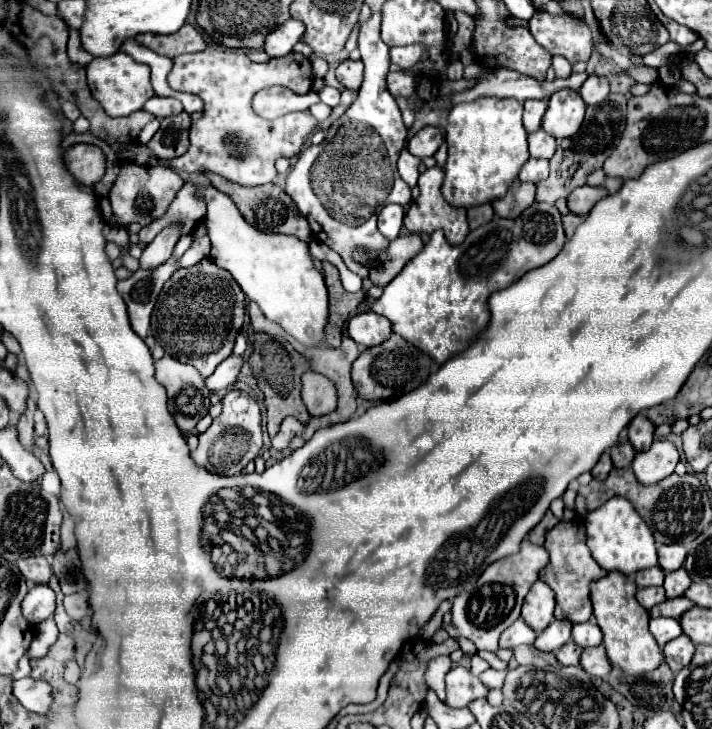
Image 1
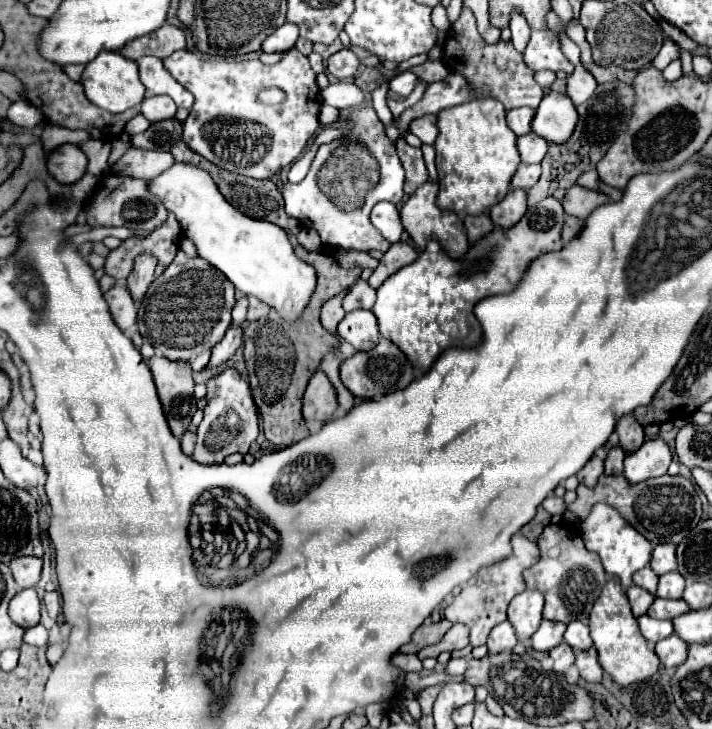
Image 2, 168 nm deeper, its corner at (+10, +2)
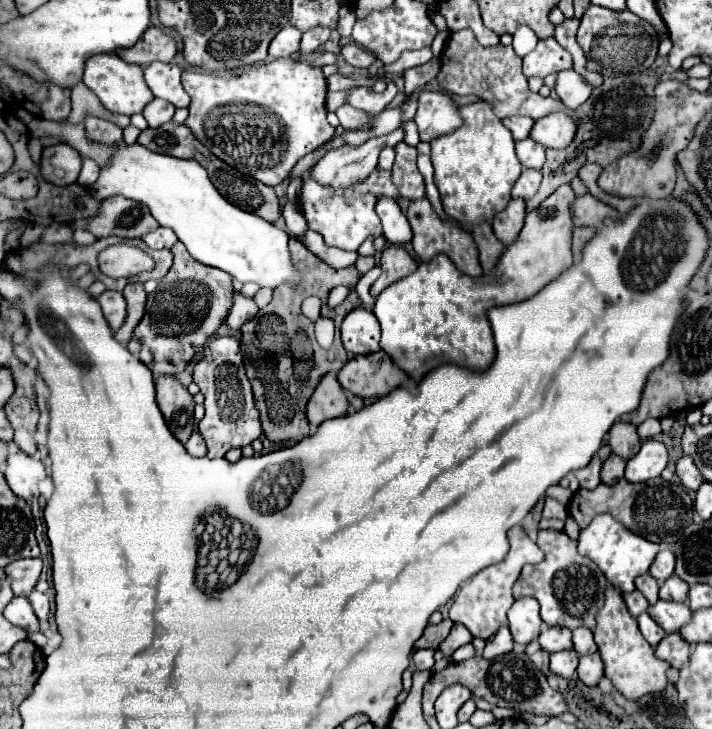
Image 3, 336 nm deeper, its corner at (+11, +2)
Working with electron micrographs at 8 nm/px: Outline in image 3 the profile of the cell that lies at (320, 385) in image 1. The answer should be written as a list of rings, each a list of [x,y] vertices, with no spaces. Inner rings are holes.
[[[334,374],[322,376],[318,382],[312,398],[308,400],[308,410],[306,418],[310,422],[310,432],[314,434],[316,428],[328,420],[328,418],[338,418],[348,412],[348,400],[336,380]]]

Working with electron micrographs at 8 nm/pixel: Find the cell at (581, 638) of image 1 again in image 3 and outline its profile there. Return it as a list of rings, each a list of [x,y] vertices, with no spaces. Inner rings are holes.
[[[584,626],[572,630],[572,644],[574,644],[574,650],[584,656],[584,654],[594,654],[596,652],[596,644],[594,644],[594,638],[592,638],[592,632]]]

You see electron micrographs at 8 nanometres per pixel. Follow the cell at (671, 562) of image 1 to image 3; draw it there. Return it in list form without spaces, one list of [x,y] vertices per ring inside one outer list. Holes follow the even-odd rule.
[[[660,550],[650,566],[650,574],[658,580],[658,584],[670,578],[674,574],[674,554],[670,550]]]

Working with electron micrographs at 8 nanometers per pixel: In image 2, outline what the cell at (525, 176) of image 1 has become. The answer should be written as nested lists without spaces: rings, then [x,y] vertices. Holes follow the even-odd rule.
[[[519,164],[517,172],[515,172],[513,180],[511,180],[511,188],[513,190],[517,190],[517,188],[529,190],[529,188],[533,188],[537,184],[539,176],[541,176],[541,166],[539,164]]]

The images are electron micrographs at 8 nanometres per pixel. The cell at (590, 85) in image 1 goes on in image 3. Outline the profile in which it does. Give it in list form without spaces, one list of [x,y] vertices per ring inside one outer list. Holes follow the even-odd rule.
[[[564,70],[558,72],[558,82],[556,82],[556,94],[564,102],[564,106],[576,110],[580,104],[588,100],[592,92],[592,86],[574,70]]]

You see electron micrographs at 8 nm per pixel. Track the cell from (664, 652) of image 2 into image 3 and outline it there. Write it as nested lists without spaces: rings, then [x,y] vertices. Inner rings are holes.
[[[678,632],[666,634],[664,640],[660,640],[660,644],[656,646],[656,656],[660,660],[666,660],[674,668],[680,668],[690,658],[690,644]]]

